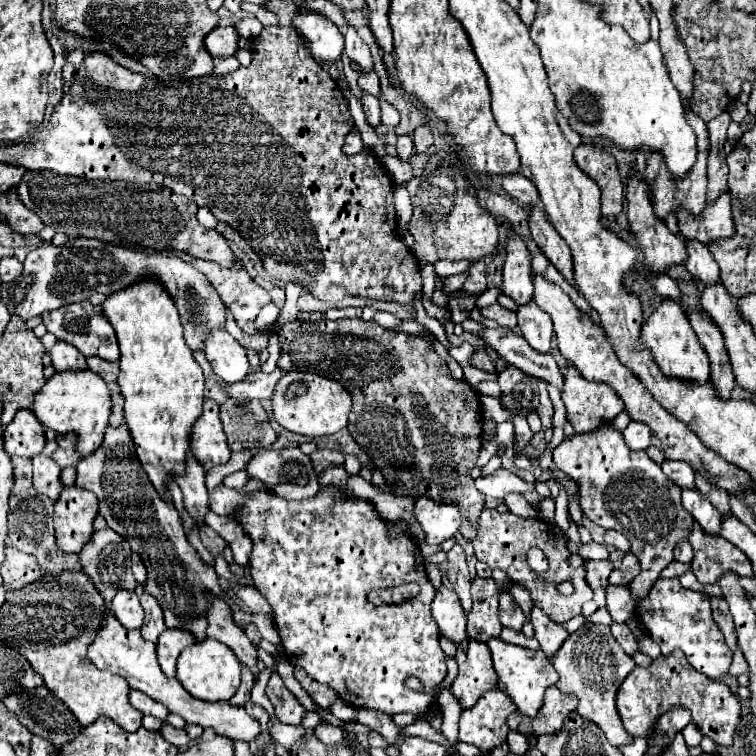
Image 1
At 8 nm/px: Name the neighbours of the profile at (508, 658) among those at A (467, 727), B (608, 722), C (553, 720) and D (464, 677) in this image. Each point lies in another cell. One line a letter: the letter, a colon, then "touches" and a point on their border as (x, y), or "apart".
A: touches (507, 696)
B: touches (557, 673)
C: touches (539, 709)
D: touches (492, 664)

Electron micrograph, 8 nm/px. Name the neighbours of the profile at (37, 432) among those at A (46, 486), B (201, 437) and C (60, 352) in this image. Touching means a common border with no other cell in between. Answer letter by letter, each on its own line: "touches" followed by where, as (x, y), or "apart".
A: touches (40, 450)
B: apart
C: apart

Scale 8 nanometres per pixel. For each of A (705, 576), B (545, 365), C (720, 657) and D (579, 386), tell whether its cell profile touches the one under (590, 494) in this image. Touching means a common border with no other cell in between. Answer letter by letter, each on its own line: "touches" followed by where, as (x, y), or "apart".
A: touches (691, 530)
B: apart
C: touches (648, 592)
D: touches (595, 429)

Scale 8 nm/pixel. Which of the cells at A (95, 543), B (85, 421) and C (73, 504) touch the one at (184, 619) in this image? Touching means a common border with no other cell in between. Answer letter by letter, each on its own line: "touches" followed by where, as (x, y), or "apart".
A: touches (122, 537)
B: touches (99, 447)
C: touches (92, 493)

